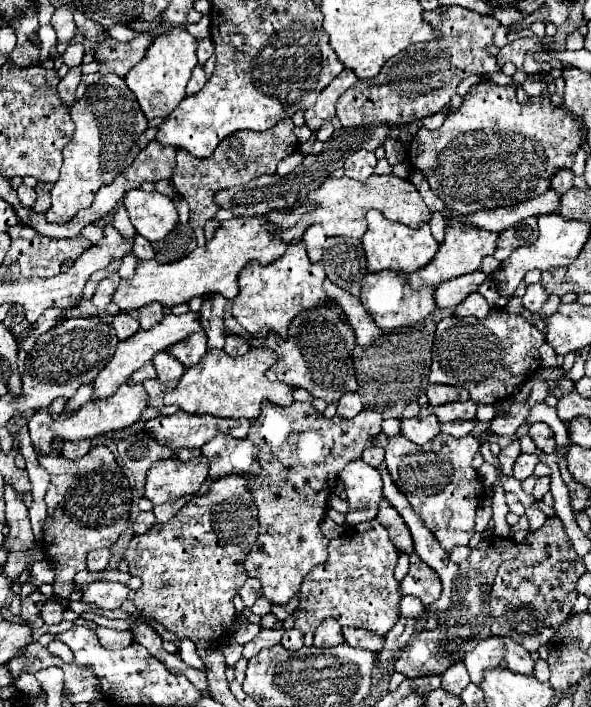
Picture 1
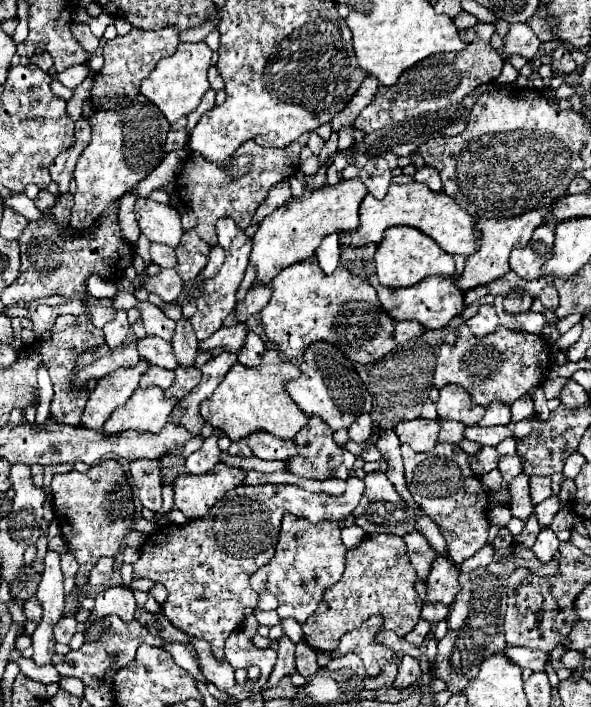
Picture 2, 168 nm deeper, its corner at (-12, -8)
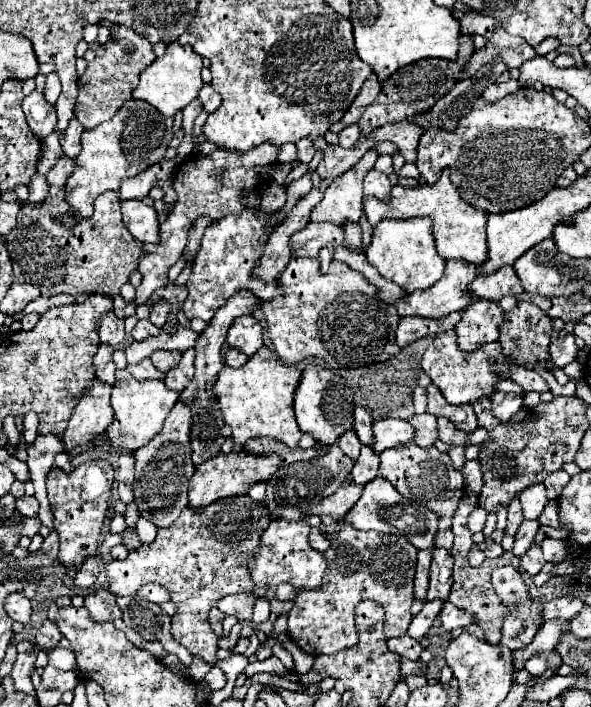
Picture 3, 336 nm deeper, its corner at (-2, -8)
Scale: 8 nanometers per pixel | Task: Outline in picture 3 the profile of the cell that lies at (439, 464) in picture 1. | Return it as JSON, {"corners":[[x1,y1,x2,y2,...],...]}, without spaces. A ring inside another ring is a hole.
{"corners":[[406,444,398,448,390,448,380,454,380,476,392,482,392,486,408,500,414,500,428,510,432,510,438,516,438,532,434,538,434,548,446,548,452,550,454,534,452,534,452,518,458,510,458,504,464,496,464,488,458,488,454,492,454,478,460,478,458,472,452,466,452,460,448,454,434,448,420,448,416,444]]}

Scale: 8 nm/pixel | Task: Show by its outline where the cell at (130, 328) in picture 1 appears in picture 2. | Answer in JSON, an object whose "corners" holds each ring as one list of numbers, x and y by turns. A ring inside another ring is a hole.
{"corners":[[146,336,142,340,138,340,138,350,140,350,140,356,144,360,148,360,150,364,154,366,162,366,162,368,168,368,168,370,176,370,178,368,178,362,176,362,176,356,174,356,174,350,170,346,170,342,166,340,160,340,156,336]]}

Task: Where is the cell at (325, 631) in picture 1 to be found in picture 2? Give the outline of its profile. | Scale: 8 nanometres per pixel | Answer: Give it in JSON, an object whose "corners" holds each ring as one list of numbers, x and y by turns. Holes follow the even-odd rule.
{"corners":[[382,616,368,618,368,622,364,622,360,628,356,628,354,632,346,634,340,640,338,650,332,652,332,658,340,658,348,652,354,652,364,662,368,676,376,678,382,672,384,664,388,664,390,660,396,658,396,652,392,654,390,648,384,648,382,644,376,642,376,636,382,632,382,628,384,628]]}

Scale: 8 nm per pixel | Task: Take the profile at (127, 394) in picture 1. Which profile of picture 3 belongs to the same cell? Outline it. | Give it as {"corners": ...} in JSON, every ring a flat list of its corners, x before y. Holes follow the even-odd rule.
{"corners":[[122,380,122,382,116,382,112,388,114,422,108,426,106,434,110,434,112,444,136,450,136,448,144,446,154,434,160,432,164,418,168,416,170,408,176,404,176,400,178,400,178,392,168,390,162,380]]}

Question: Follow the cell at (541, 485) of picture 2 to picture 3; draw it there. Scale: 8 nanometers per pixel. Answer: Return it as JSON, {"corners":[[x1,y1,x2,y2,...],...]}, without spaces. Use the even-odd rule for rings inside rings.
{"corners":[[532,484,528,488,524,488,518,494,520,502,522,502,522,510,524,510,524,518,538,518,542,508,546,506,548,498,544,492,544,484]]}

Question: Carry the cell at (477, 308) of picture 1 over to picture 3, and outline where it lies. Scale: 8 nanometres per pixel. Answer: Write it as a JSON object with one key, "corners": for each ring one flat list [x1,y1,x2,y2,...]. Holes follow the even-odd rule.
{"corners":[[474,300,456,326,458,346,464,352,472,352,480,344,498,340,498,324,502,322,502,310,492,300]]}

